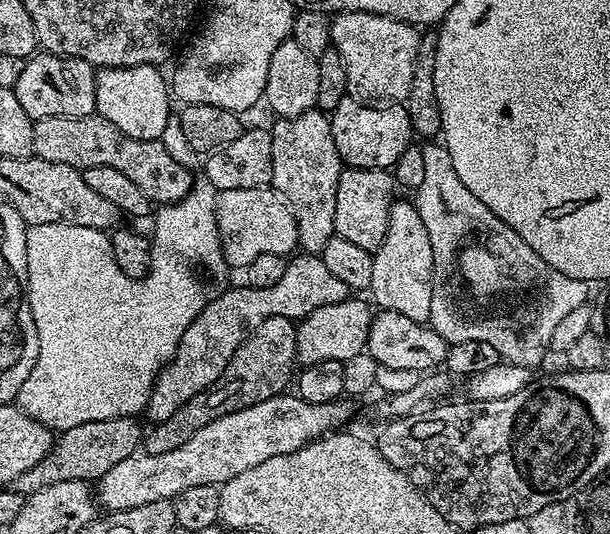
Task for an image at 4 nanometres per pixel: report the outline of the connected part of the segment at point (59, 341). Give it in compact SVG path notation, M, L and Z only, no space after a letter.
M199 178L194 181L193 191L188 196L172 204L166 204L160 209L161 228L156 230L155 236L153 235L149 267L146 277L142 280L131 279L121 272L116 259L113 258L110 237L96 228L63 223L35 224L28 227L26 234L27 294L30 298L30 310L39 339L39 353L37 362L33 366L33 370L29 370L29 378L25 378L17 397L18 407L22 408L25 414L29 414L47 428L62 430L81 426L81 422L101 422L105 418L121 418L122 416L138 417L146 409L155 380L159 377L159 371L173 358L173 354L181 342L181 334L185 334L185 330L189 330L189 322L193 322L193 318L197 318L197 314L201 314L201 310L209 299L209 292L203 289L202 282L195 277L195 272L187 260L200 260L207 268L224 267L223 247L219 241L219 227L215 217L216 203L217 193L213 185L207 179Z

